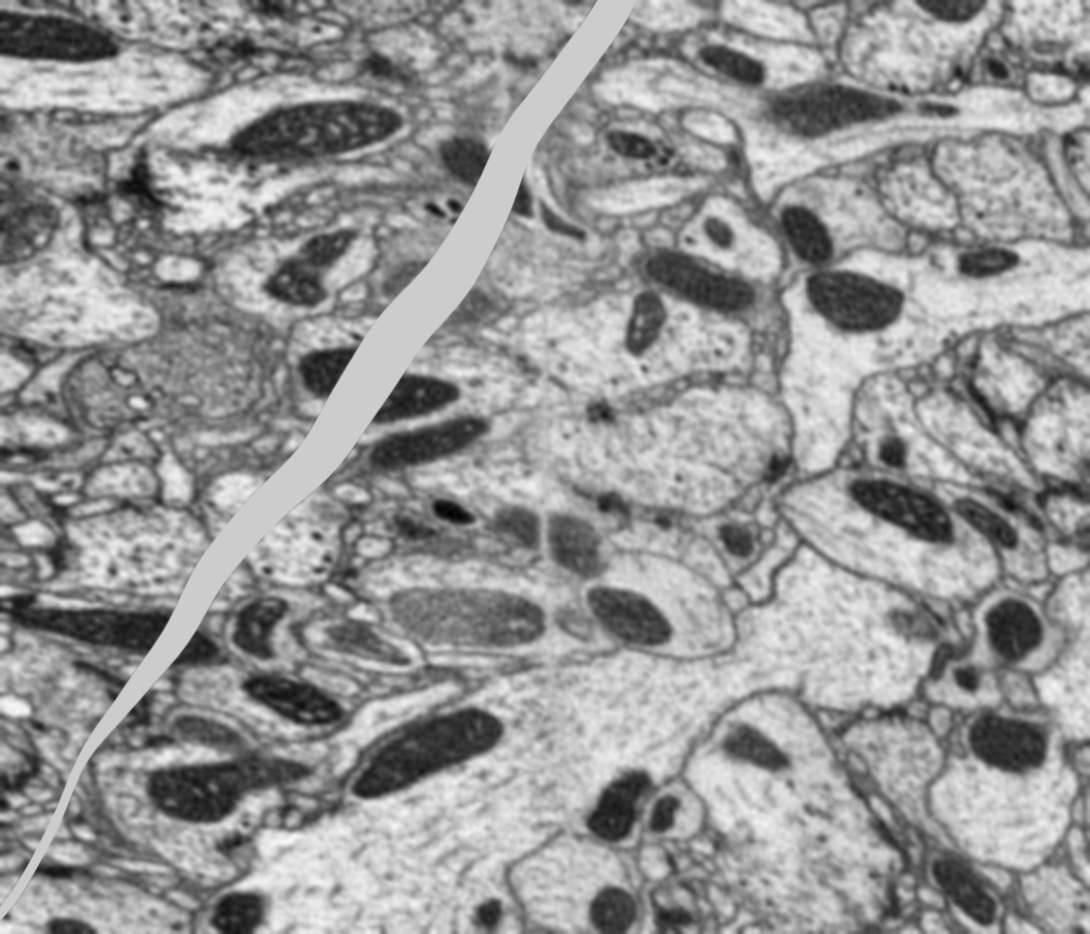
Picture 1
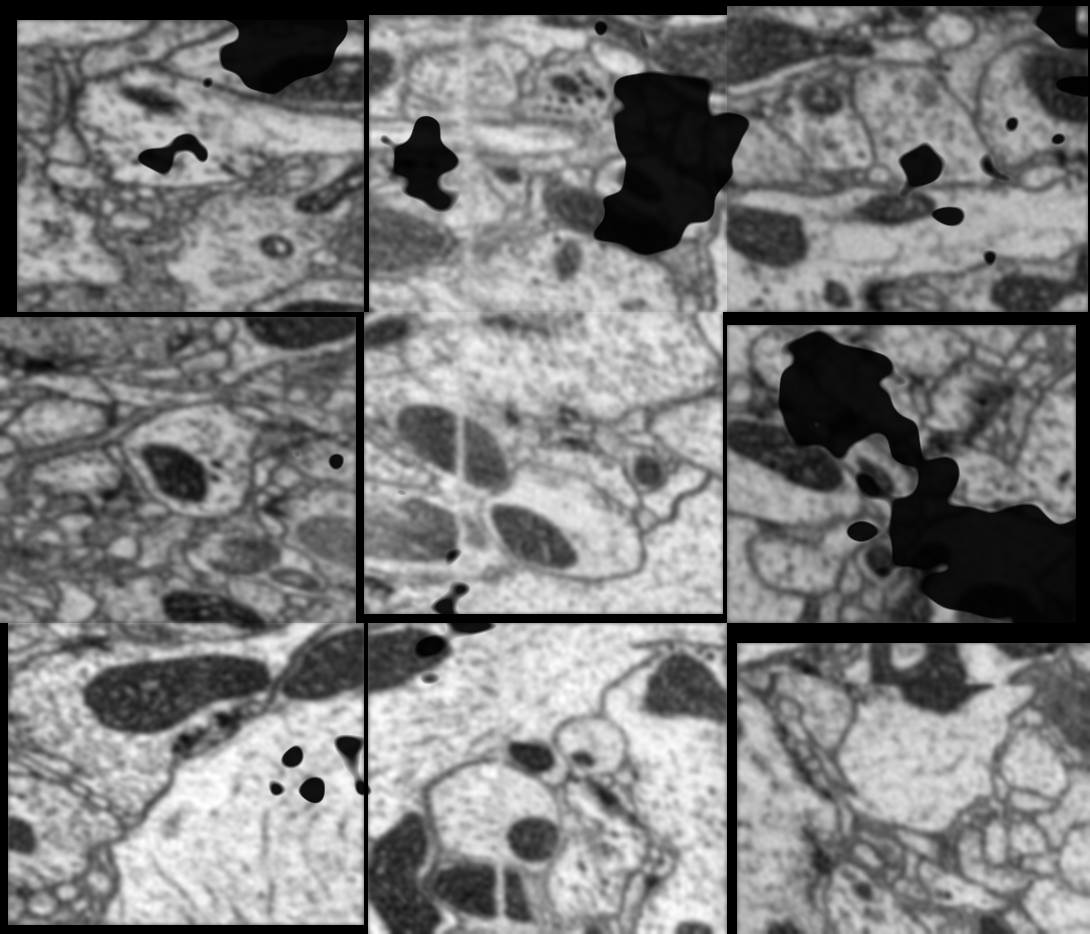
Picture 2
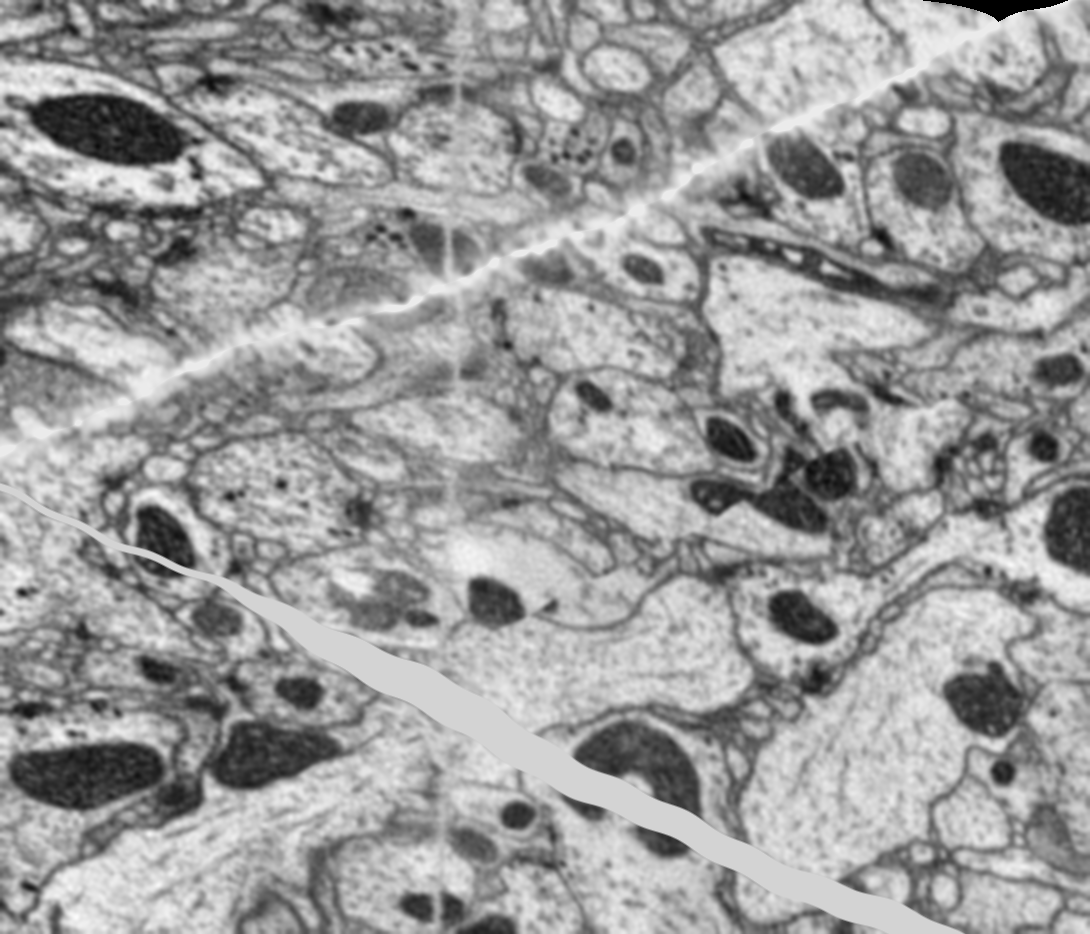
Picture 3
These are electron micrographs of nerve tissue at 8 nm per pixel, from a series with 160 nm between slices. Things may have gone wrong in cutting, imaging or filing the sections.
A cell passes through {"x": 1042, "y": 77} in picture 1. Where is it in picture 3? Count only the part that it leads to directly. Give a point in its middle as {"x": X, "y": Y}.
{"x": 932, "y": 122}

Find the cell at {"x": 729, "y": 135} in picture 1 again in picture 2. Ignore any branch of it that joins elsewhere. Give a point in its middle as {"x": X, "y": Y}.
{"x": 624, "y": 64}

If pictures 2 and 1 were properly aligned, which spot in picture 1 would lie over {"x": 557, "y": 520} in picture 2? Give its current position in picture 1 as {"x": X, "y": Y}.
{"x": 641, "y": 595}

